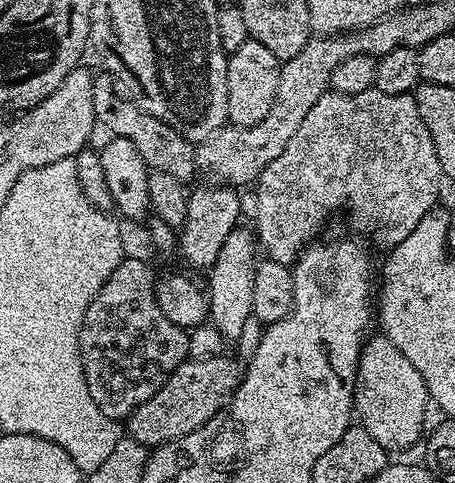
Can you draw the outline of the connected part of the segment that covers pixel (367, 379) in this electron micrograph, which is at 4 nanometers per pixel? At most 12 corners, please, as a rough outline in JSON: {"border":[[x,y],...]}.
{"border":[[386,335],[359,353],[353,411],[389,453],[424,434],[421,373]]}

